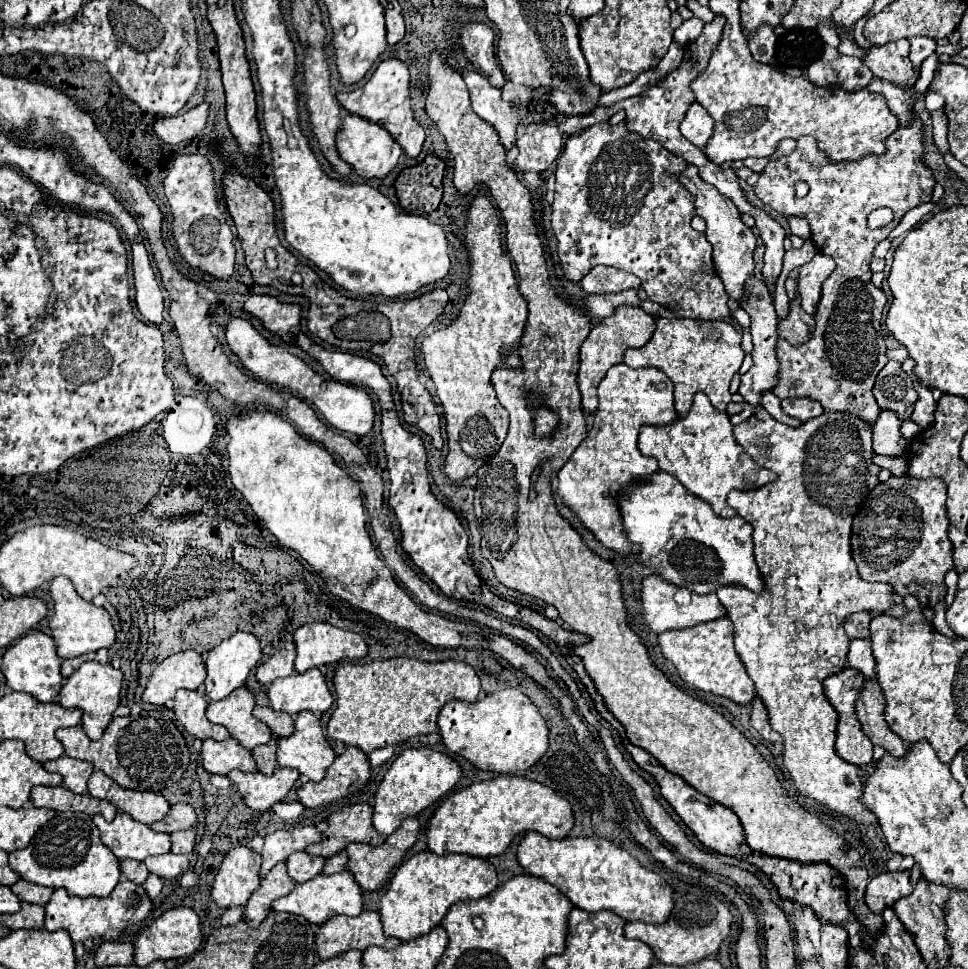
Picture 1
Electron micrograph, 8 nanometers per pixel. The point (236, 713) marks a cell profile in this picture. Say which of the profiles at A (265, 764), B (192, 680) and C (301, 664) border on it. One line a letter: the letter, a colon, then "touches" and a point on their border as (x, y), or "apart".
A: touches (262, 744)
B: apart
C: apart

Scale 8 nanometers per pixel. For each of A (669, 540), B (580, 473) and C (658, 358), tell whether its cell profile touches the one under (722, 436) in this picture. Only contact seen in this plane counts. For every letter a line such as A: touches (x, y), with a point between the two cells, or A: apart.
A: touches (695, 495)
B: touches (638, 437)
C: touches (709, 401)

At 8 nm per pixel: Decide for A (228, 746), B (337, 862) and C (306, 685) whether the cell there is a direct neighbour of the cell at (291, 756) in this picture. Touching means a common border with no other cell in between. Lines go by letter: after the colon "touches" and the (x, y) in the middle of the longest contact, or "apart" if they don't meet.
A: apart
B: apart
C: touches (305, 710)

